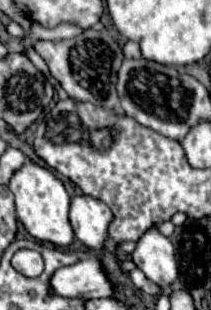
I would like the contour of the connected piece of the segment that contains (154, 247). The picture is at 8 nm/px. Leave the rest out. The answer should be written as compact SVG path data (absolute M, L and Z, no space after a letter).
M156 227L148 229L136 245L132 253L136 267L144 271L144 275L154 281L158 287L170 287L178 277L178 265L174 257L174 247L168 237L164 237Z

